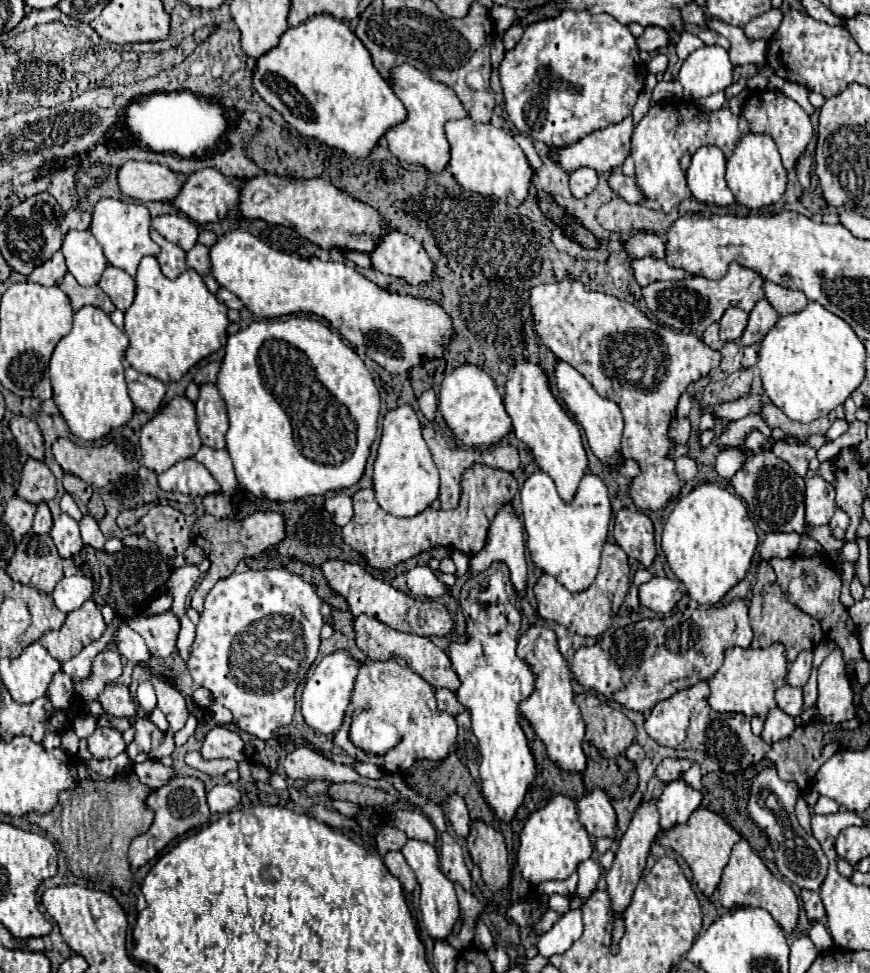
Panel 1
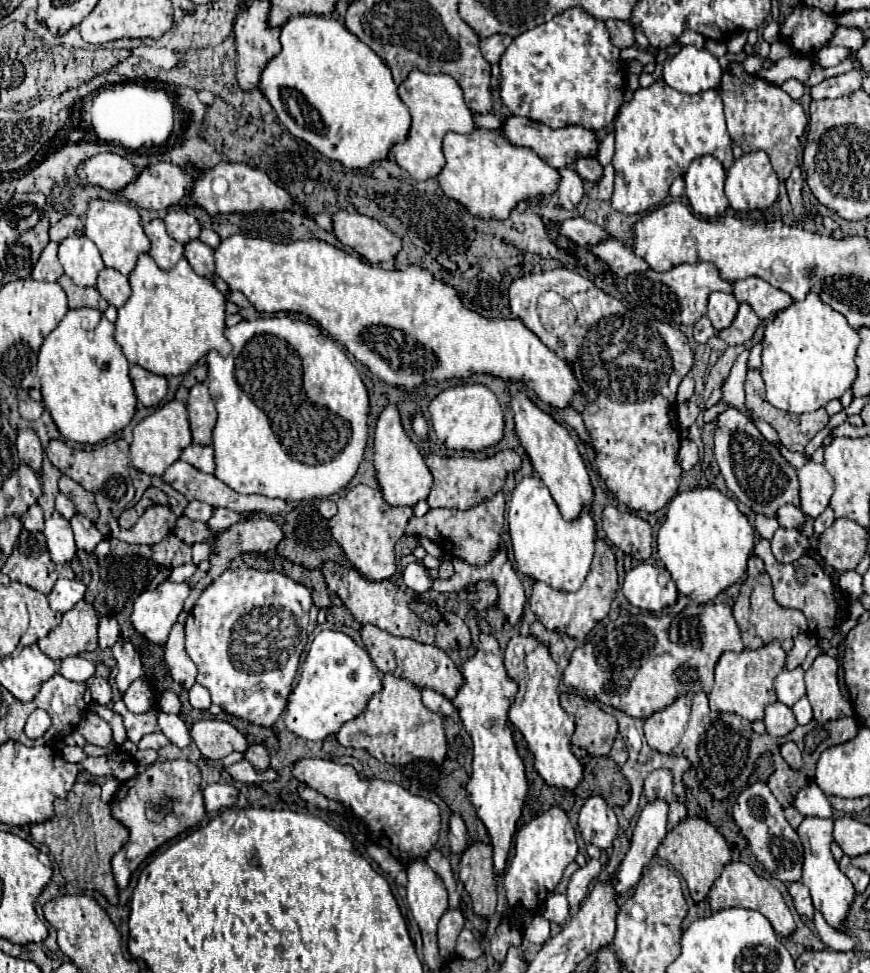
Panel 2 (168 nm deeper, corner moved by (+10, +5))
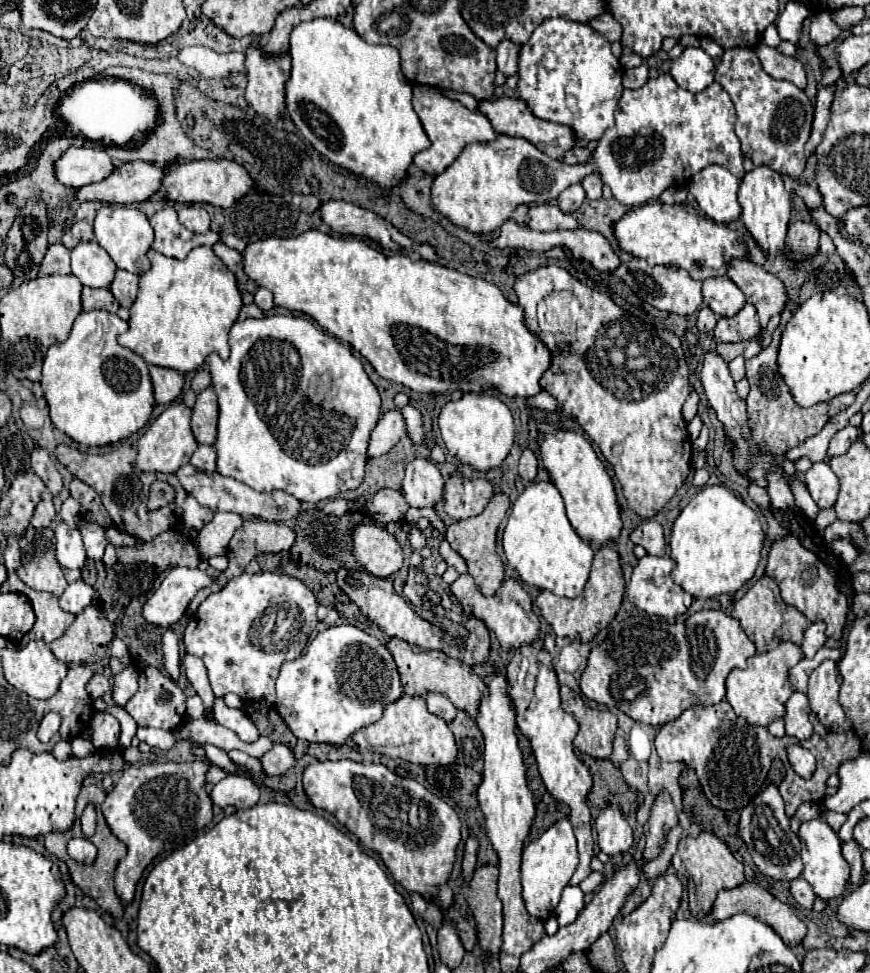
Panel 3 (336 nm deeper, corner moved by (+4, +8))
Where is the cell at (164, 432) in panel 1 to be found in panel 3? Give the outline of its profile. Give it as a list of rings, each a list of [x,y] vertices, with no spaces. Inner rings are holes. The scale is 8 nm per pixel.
[[[172,403],[148,429],[146,433],[138,439],[138,459],[136,465],[144,471],[144,473],[176,473],[182,465],[186,465],[192,457],[192,453],[196,451],[198,443],[192,435],[190,429],[190,415],[192,409],[188,409],[184,403]]]

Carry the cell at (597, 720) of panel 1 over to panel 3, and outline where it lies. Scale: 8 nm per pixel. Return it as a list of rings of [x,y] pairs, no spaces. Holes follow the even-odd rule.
[[[566,685],[560,687],[560,695],[562,709],[570,713],[580,725],[580,731],[574,739],[574,747],[596,759],[608,759],[612,753],[612,739],[618,727],[616,715],[610,713],[608,709],[598,711],[588,707],[584,699]]]

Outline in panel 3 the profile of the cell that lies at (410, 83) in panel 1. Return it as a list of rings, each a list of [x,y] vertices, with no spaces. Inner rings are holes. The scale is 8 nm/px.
[[[430,85],[414,87],[414,111],[418,113],[424,131],[432,141],[432,145],[426,151],[420,151],[414,157],[414,165],[428,175],[440,175],[446,167],[450,167],[468,143],[488,143],[498,137],[492,123],[482,113],[468,111],[464,105],[444,97],[440,91],[436,91],[436,87]]]

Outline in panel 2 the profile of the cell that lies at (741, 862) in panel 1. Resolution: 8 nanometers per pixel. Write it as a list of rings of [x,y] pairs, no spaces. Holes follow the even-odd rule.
[[[728,862],[720,874],[720,878],[712,884],[710,892],[708,892],[708,902],[712,912],[724,910],[724,908],[732,908],[732,906],[742,906],[742,908],[750,908],[750,910],[758,910],[760,914],[764,914],[772,928],[776,930],[778,936],[790,936],[796,928],[792,912],[788,910],[782,894],[778,892],[778,888],[774,888],[768,880],[762,880],[760,876],[756,876],[756,872],[744,864],[744,862]]]

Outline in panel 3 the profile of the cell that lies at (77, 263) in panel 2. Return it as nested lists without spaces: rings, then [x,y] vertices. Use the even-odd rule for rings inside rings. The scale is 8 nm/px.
[[[96,241],[80,243],[72,249],[72,273],[86,287],[108,289],[116,269],[116,263]]]

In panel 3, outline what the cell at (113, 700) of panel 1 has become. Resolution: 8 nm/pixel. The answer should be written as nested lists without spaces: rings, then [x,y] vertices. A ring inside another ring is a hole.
[[[94,675],[90,681],[88,681],[88,693],[90,693],[90,697],[92,699],[98,699],[98,697],[102,697],[104,693],[108,693],[110,691],[110,681],[104,677],[104,675]]]

